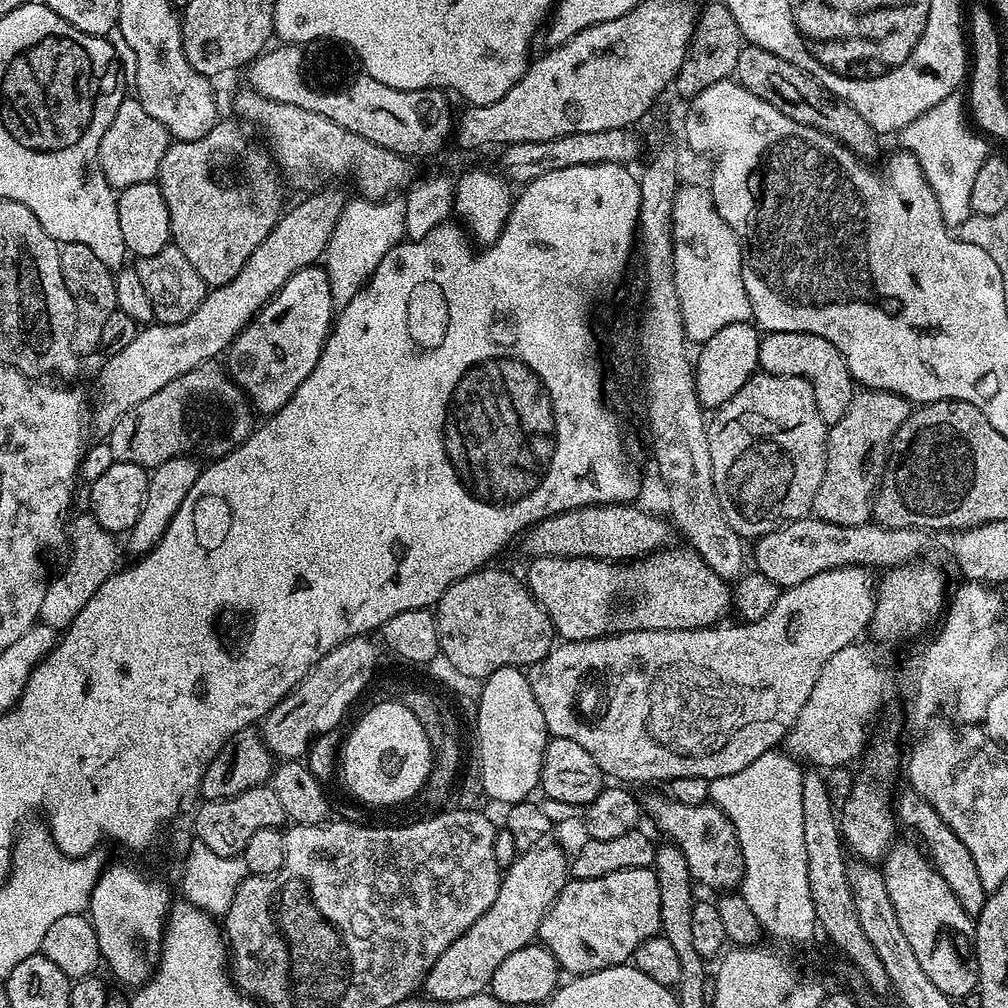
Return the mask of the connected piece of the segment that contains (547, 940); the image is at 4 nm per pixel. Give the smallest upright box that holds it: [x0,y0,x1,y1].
[538,868,660,976]

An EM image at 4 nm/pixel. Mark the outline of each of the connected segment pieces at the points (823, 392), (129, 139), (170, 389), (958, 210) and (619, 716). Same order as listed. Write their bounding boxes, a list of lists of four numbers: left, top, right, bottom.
[[758,332,854,426],[98,98,170,189],[106,362,254,470],[902,95,990,226],[526,567,877,786]]

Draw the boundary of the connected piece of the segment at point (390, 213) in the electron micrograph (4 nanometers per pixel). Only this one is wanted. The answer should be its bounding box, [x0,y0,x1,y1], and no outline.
[322,199,405,308]

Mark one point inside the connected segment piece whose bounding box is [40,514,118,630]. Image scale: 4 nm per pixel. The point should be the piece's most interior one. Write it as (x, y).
(93, 559)

